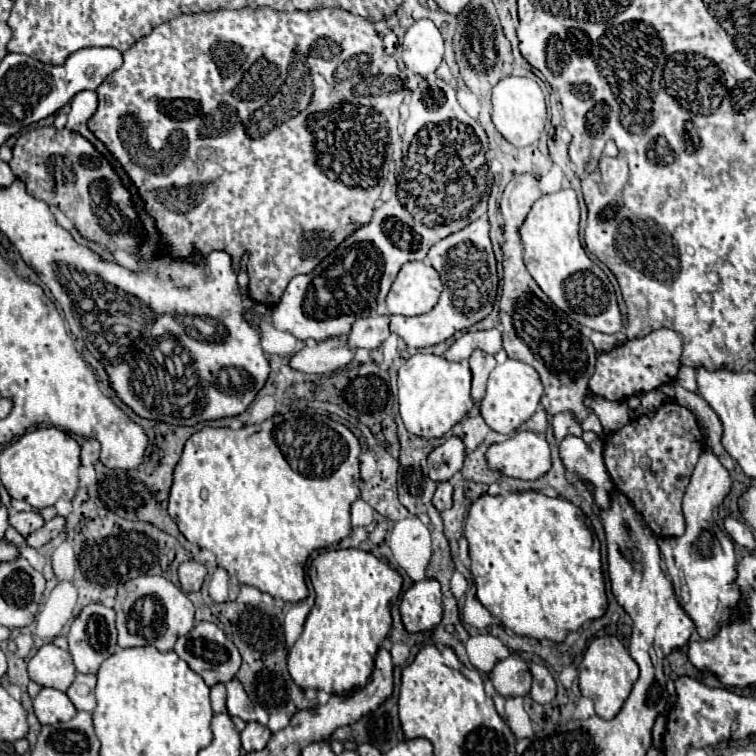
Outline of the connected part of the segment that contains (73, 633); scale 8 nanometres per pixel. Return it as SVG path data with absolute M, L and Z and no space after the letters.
M102 603L86 605L68 633L68 651L80 673L96 673L100 663L116 651L114 609Z

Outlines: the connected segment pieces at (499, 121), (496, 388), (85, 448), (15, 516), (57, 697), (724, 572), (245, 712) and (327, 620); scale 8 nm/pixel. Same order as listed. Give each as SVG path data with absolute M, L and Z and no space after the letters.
M504 77L502 81L496 83L494 93L492 93L492 121L494 127L500 131L500 135L516 145L532 145L540 139L544 125L546 125L546 103L544 103L544 93L540 85L530 79L530 77Z
M508 359L490 373L488 391L480 403L480 413L490 429L504 435L514 435L518 427L522 427L524 421L528 421L534 415L540 397L542 397L542 383L536 369L522 361Z
M86 439L86 443L82 443L82 453L80 453L82 463L84 465L96 463L98 455L100 455L100 443L96 439Z
M10 511L8 523L10 523L10 527L14 527L20 535L28 537L32 531L36 531L36 529L40 529L40 527L44 525L44 519L42 519L38 513L34 513L34 511L30 511L30 513Z
M44 687L34 699L34 713L42 725L56 725L60 721L70 721L76 715L76 709L64 691Z
M704 449L682 501L682 509L686 517L686 533L682 537L668 537L658 541L678 603L690 615L702 639L716 637L718 631L724 625L728 625L732 617L738 613L740 593L738 593L738 585L734 585L734 577L738 575L734 543L714 521L714 509L716 509L714 503L722 505L730 489L732 489L732 477L728 469L720 465L718 457L710 449Z
M234 677L230 681L226 681L226 709L228 709L228 715L232 717L240 717L244 721L258 721L262 725L268 723L268 713L260 707L260 705L254 705L246 691L242 689L242 683Z
M328 549L308 567L316 603L304 623L304 631L290 649L288 671L302 689L348 693L368 683L374 657L386 639L392 617L390 607L402 589L402 575L386 561L362 549Z

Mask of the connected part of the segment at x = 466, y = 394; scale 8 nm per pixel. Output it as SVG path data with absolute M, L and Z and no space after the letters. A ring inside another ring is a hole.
M416 353L398 371L398 401L406 429L426 439L444 437L472 409L470 397L470 365L468 361L448 361L446 357Z

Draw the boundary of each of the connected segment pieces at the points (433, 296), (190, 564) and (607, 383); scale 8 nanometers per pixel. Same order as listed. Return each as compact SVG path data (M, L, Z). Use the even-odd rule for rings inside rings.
M410 261L402 265L390 293L386 297L388 311L394 315L422 315L428 313L442 293L438 271L424 261Z
M184 561L178 567L178 579L180 579L182 591L186 591L186 593L198 591L204 583L204 577L206 577L206 567L196 561Z
M656 329L642 339L626 341L624 345L608 351L598 353L596 371L590 379L590 391L598 397L610 401L626 401L632 395L640 395L660 385L666 385L676 379L680 367L680 353L682 353L682 339L672 329Z

